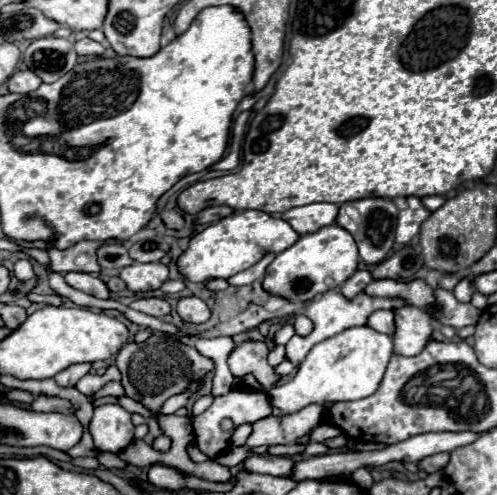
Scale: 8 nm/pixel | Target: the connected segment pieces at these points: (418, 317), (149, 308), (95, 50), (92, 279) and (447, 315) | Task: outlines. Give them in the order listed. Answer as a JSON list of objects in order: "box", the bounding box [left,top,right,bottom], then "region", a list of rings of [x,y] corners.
[{"box":[393,306,431,356],"region":[[[415,306],[393,308],[395,312],[395,334],[393,346],[395,354],[401,356],[417,356],[427,340],[431,340],[431,318],[427,312]]]},{"box":[129,296,171,316],"region":[[[149,296],[149,298],[137,298],[129,304],[129,308],[133,310],[139,310],[143,314],[149,314],[149,316],[167,316],[171,312],[171,306],[167,300],[163,298],[155,298],[155,296]]]},{"box":[75,38,103,56],"region":[[[81,38],[75,42],[75,52],[79,56],[101,56],[103,54],[103,44],[91,40],[91,38]]]},{"box":[65,272,109,298],"region":[[[67,272],[65,282],[75,290],[83,290],[85,294],[91,294],[97,298],[109,298],[109,290],[105,282],[101,282],[97,276],[91,276],[87,272]]]},{"box":[435,288,481,330],"region":[[[435,288],[435,298],[437,298],[437,304],[439,304],[435,318],[441,324],[453,326],[455,330],[469,326],[469,324],[477,324],[481,312],[473,304],[461,304],[461,302],[455,300],[455,296],[451,292],[441,290],[441,288]]]}]

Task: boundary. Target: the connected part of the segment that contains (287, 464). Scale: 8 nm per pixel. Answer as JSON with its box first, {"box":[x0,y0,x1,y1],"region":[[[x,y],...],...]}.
{"box":[243,454,293,476],"region":[[[263,454],[263,456],[249,456],[243,460],[243,468],[247,472],[257,472],[257,474],[271,474],[271,476],[289,476],[293,468],[293,458],[287,456],[273,456],[273,454]]]}

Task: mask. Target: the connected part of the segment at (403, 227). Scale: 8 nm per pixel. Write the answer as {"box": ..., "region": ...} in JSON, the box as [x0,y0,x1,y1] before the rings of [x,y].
{"box":[395,196,431,244],"region":[[[409,196],[407,198],[407,208],[403,208],[399,212],[399,224],[397,224],[397,234],[395,240],[399,244],[407,244],[415,234],[419,234],[419,228],[423,224],[423,220],[427,220],[431,212],[421,204],[419,198]]]}

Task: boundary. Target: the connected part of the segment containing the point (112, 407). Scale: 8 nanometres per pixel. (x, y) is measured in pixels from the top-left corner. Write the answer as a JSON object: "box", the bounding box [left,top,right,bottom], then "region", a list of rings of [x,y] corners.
{"box":[89,404,133,454],"region":[[[103,404],[97,406],[89,424],[95,448],[99,452],[115,452],[119,454],[133,442],[131,414],[119,404]]]}

